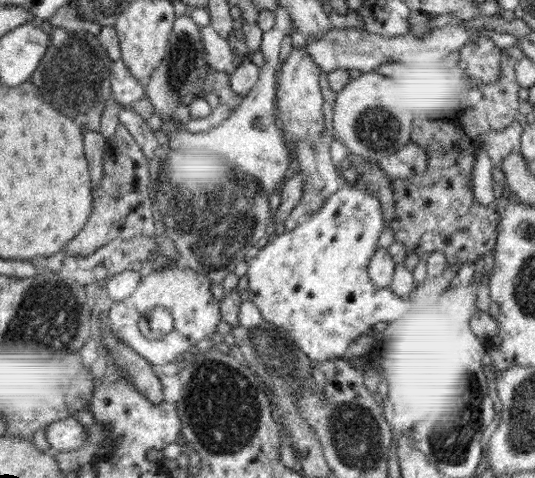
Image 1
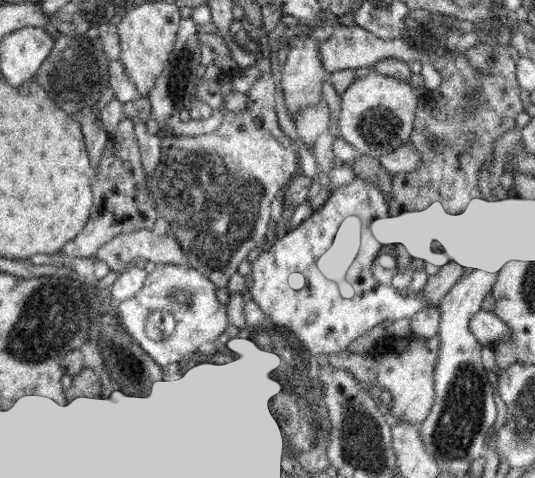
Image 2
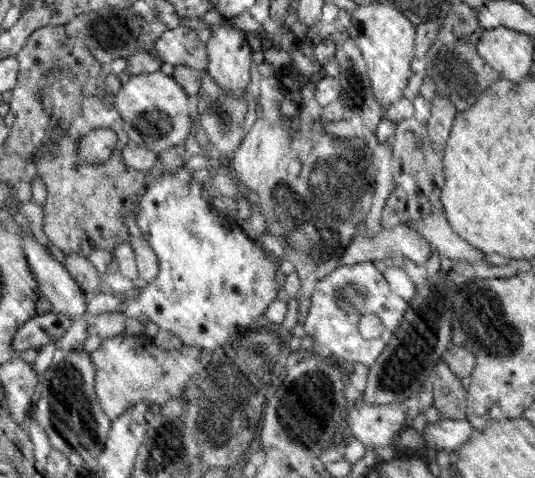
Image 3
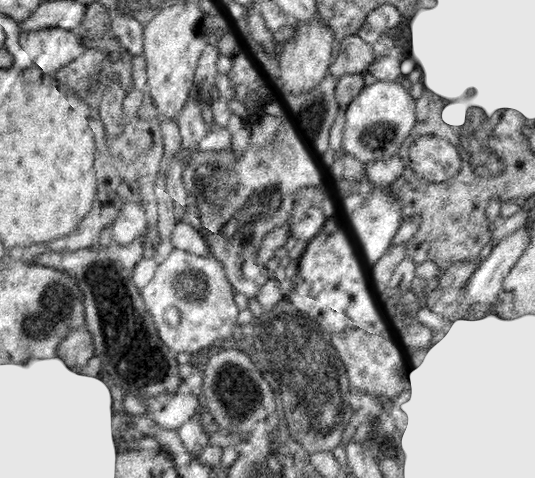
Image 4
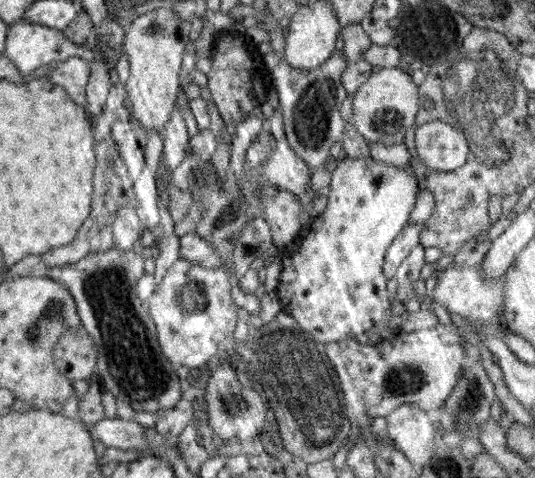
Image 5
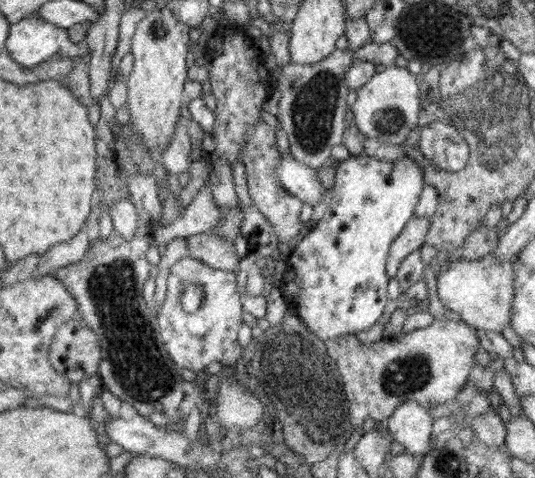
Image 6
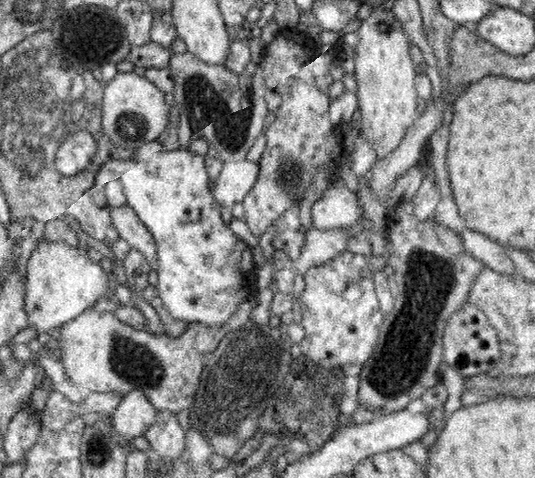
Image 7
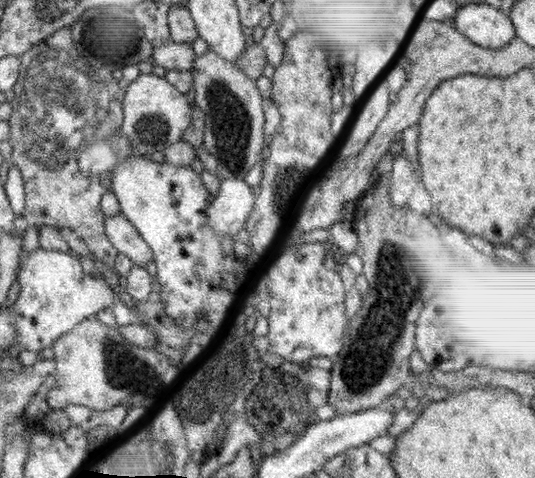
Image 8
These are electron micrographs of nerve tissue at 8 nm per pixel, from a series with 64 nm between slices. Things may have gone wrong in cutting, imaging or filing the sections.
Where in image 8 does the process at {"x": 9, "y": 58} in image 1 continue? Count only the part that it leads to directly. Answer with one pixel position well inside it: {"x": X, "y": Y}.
{"x": 486, "y": 25}

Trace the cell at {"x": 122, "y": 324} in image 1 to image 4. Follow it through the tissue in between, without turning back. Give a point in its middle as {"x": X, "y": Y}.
{"x": 195, "y": 286}

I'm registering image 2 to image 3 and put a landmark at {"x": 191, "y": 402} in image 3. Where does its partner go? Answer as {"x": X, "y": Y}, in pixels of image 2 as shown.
{"x": 343, "y": 402}

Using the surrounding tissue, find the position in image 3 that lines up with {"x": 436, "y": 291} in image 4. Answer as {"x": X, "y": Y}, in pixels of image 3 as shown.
{"x": 92, "y": 278}

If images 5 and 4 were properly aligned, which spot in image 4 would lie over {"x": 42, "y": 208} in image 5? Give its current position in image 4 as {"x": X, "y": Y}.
{"x": 44, "y": 197}

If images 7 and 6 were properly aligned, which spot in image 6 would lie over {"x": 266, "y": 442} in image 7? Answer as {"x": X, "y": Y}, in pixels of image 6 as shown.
{"x": 279, "y": 448}

